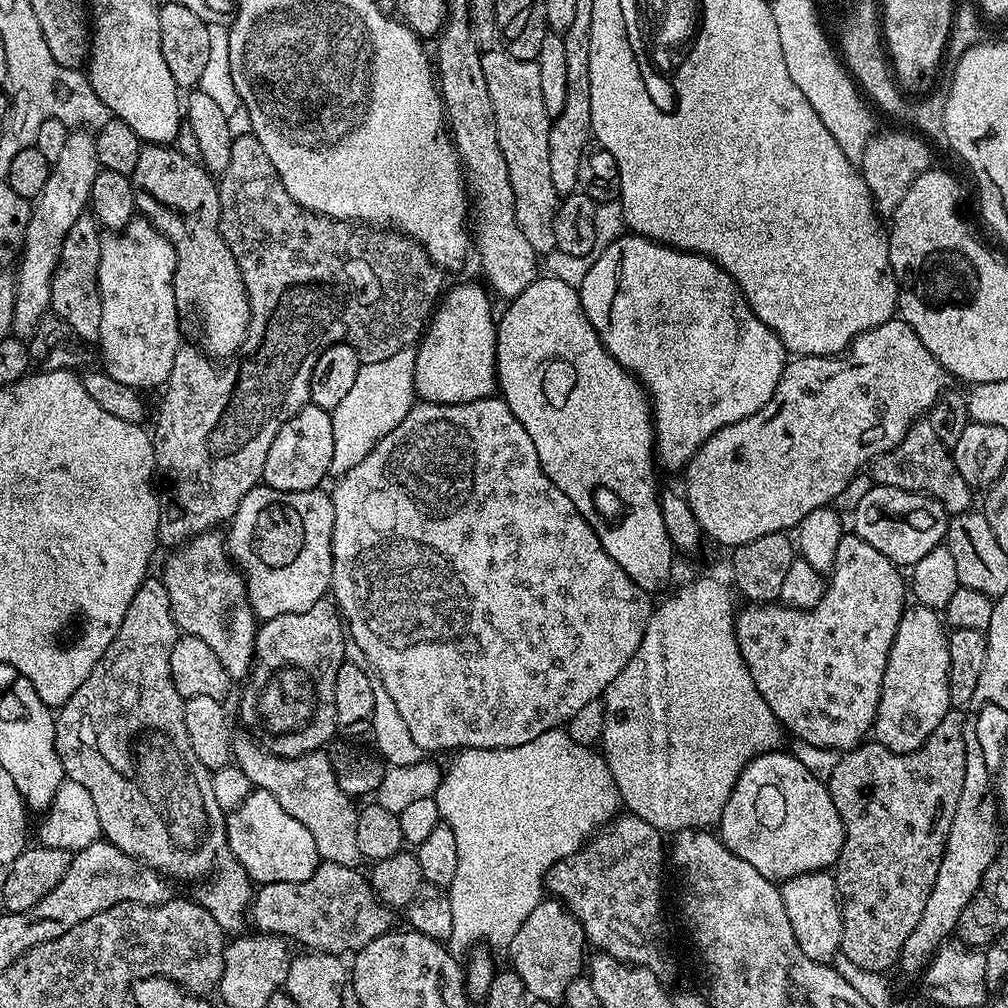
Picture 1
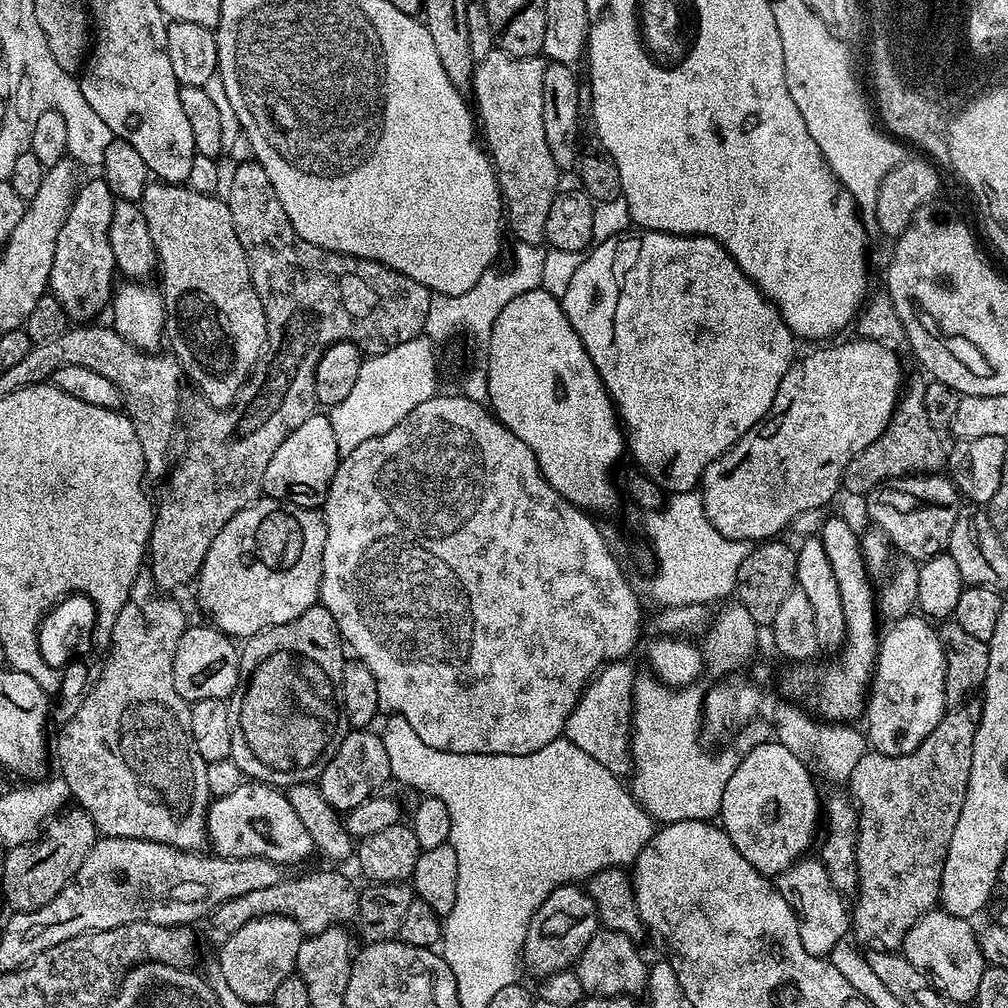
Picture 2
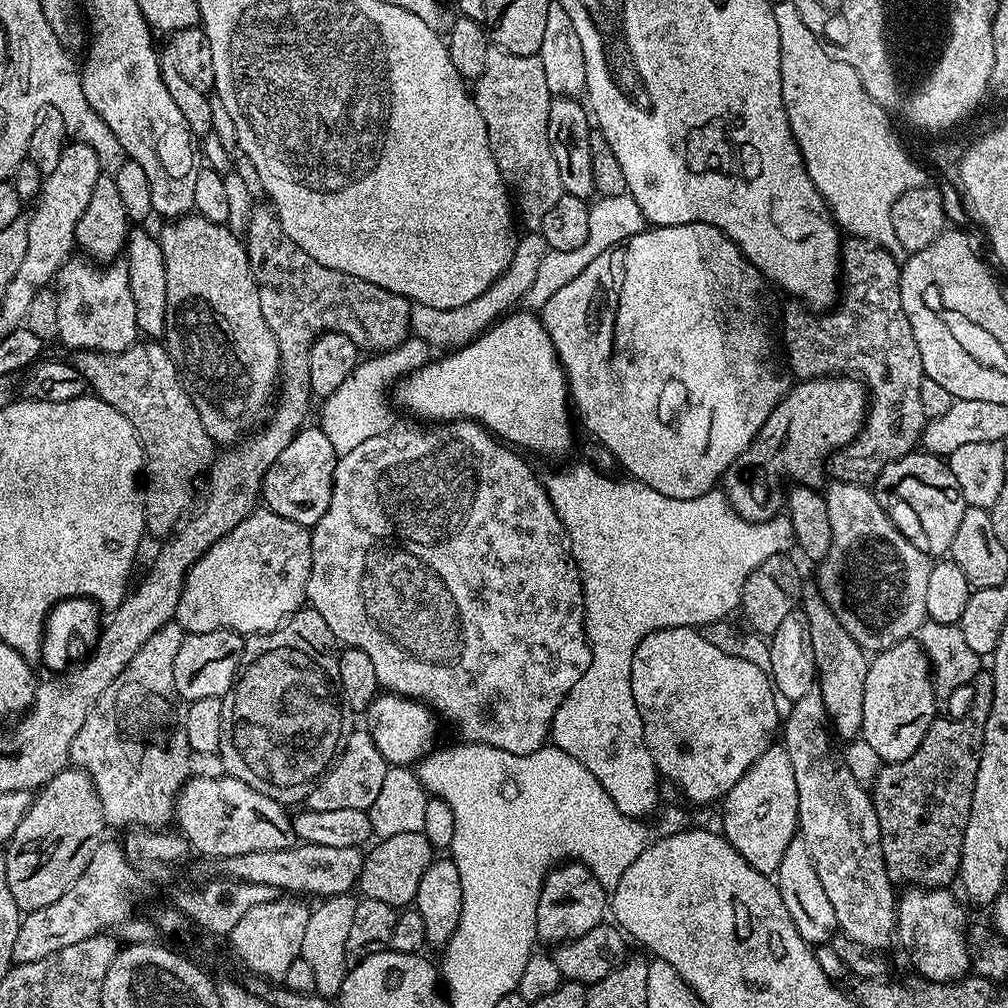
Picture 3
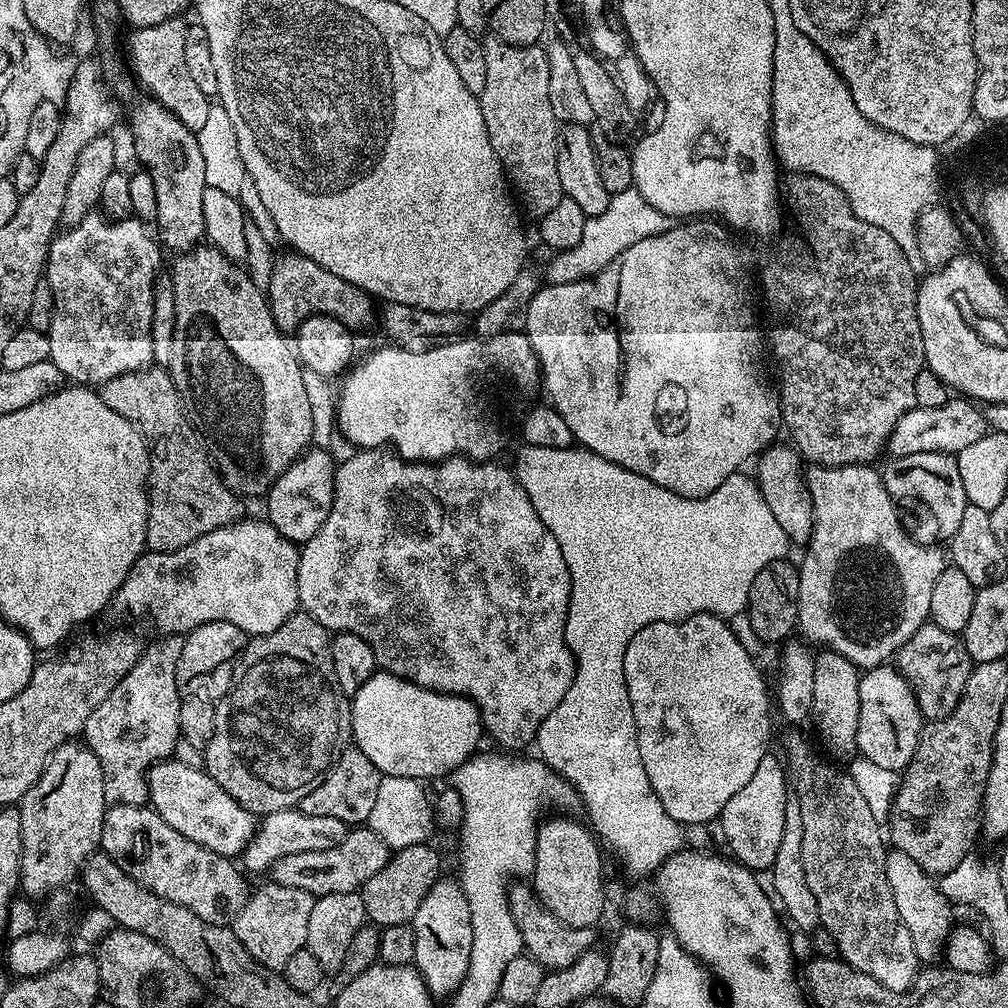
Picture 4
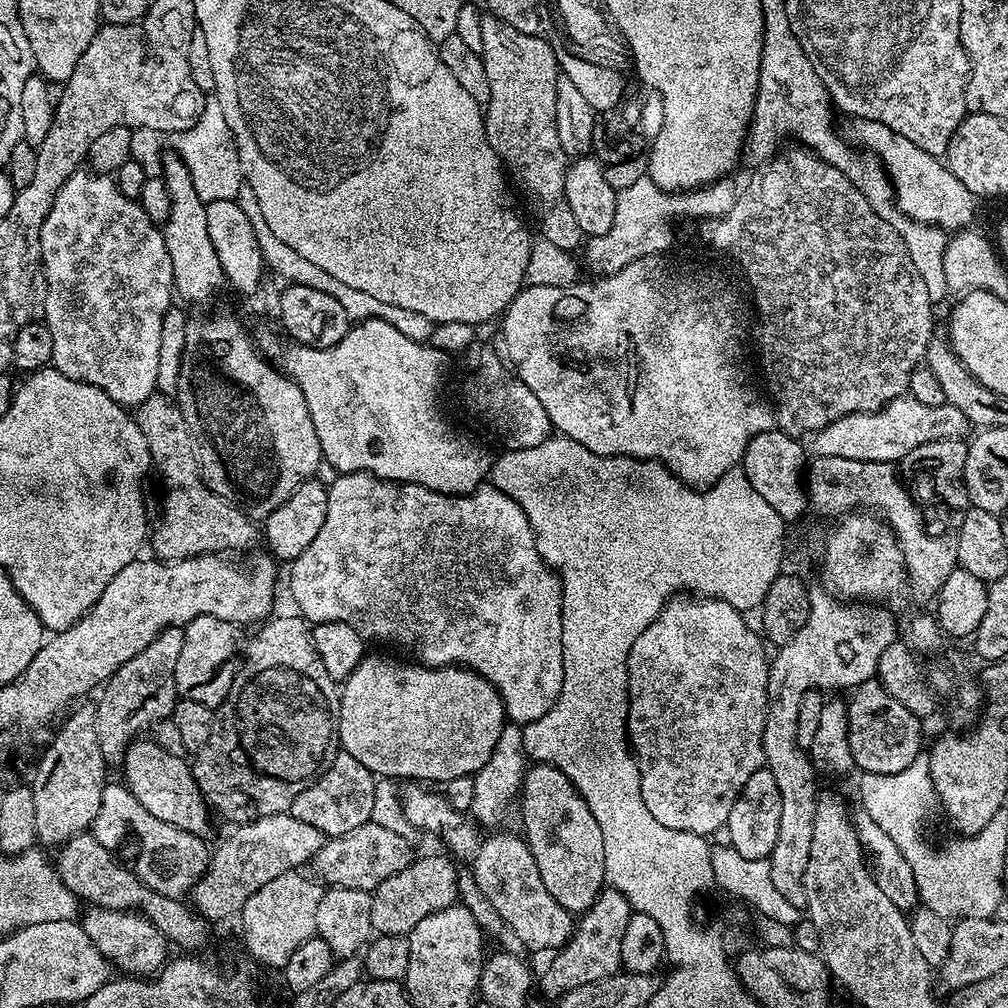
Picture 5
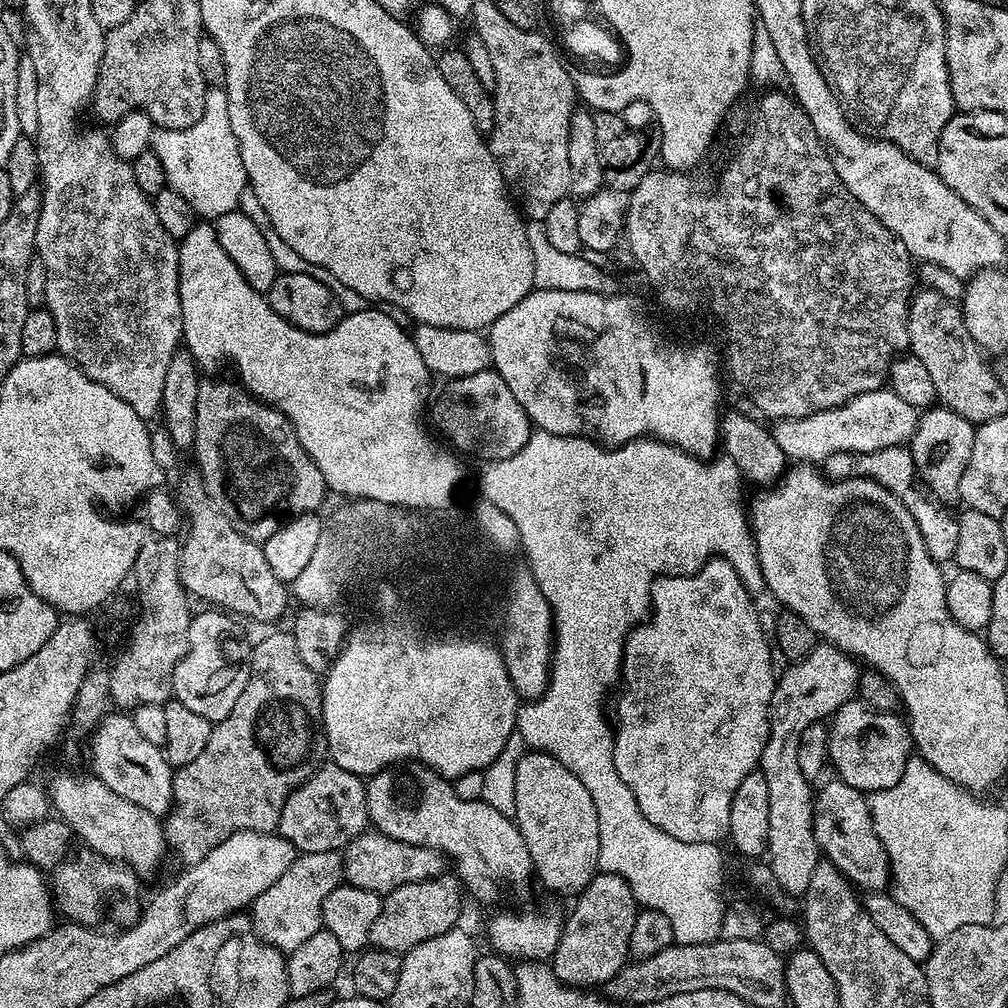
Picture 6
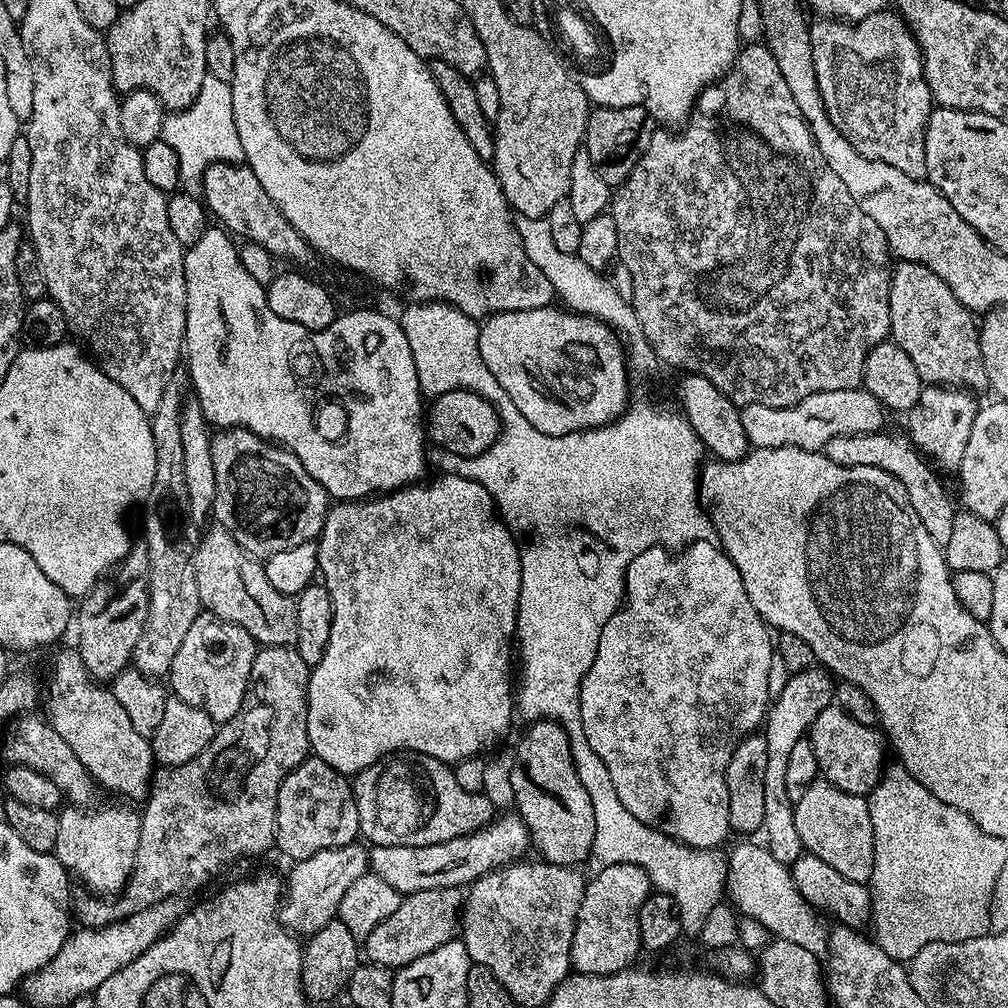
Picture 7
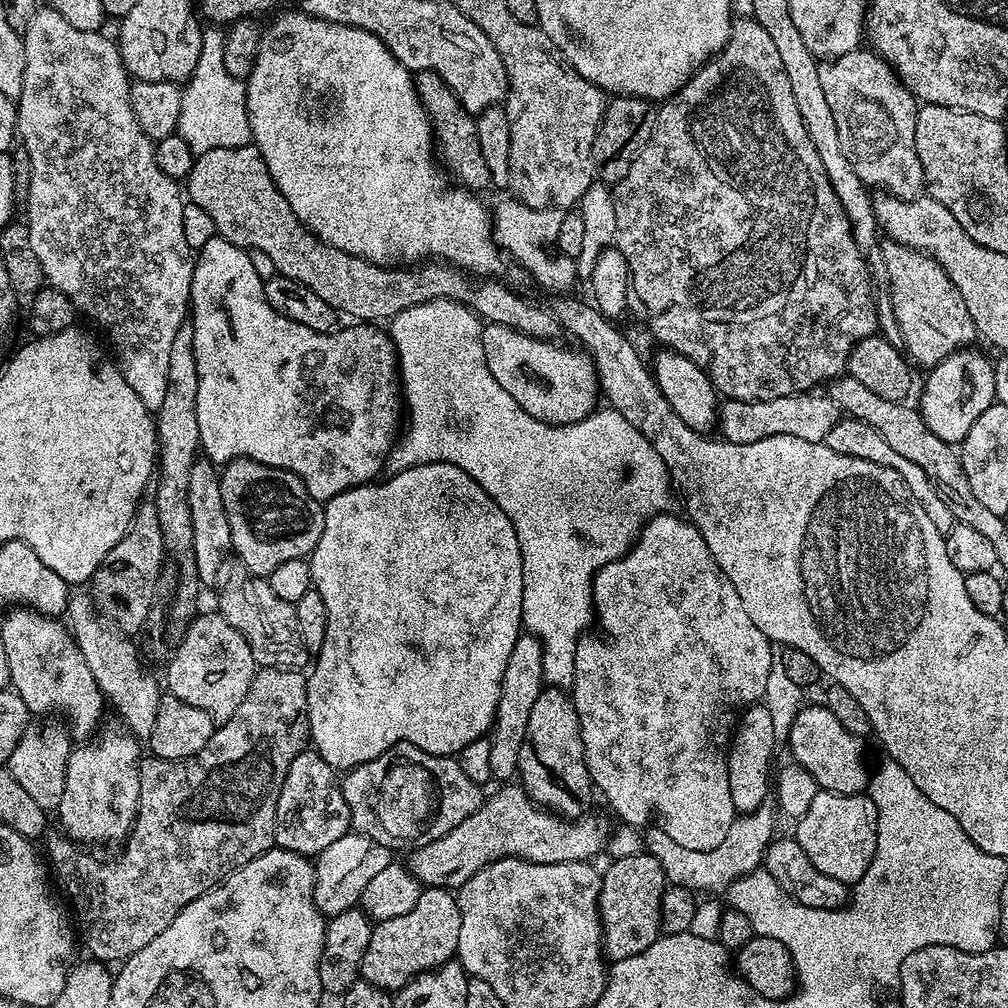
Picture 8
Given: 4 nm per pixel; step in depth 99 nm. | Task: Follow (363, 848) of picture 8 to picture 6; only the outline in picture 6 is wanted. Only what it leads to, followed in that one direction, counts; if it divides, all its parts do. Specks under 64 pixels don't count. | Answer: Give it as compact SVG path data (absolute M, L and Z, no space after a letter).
M339 851L306 852L297 855L296 861L250 905L252 929L262 942L277 948L279 952L298 950L310 934L321 931L324 915L322 902L330 890L340 887L344 880L344 861Z

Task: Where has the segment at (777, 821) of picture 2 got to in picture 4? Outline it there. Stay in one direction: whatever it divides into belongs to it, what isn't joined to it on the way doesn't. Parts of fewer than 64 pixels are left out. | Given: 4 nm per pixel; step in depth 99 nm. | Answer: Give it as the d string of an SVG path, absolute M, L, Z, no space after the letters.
M769 754L758 762L758 770L754 770L750 782L726 802L718 817L720 832L733 852L729 853L744 867L753 870L771 869L774 858L778 858L778 846L782 846L782 830L790 807L790 780L781 757L777 756Z

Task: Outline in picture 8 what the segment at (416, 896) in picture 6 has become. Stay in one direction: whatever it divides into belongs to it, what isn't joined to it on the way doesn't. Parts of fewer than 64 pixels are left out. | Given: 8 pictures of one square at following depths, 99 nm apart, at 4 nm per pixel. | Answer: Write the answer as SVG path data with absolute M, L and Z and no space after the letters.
M425 887L418 902L399 918L381 920L370 934L370 946L362 954L360 976L374 986L398 990L431 968L439 968L456 955L458 930L462 930L460 901L447 888Z

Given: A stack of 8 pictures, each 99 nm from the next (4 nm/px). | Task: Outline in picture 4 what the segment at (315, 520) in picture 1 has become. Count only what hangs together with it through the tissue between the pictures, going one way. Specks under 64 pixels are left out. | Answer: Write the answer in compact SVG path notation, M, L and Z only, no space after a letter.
M241 518L173 552L145 551L116 591L114 608L129 612L136 620L153 620L164 634L187 634L206 622L225 620L249 637L265 636L278 630L297 611L299 561L300 548L282 538L267 519Z

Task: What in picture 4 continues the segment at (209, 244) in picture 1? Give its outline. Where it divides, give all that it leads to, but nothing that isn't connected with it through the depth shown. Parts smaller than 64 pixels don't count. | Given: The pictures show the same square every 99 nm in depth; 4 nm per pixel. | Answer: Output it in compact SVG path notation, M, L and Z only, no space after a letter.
M197 246L181 252L175 257L172 264L170 279L174 290L174 343L170 345L170 358L166 362L166 370L171 374L174 386L184 403L184 410L189 420L198 429L203 443L206 445L209 457L216 465L216 471L224 479L224 485L237 497L260 496L267 494L274 482L284 471L293 464L301 454L308 451L313 443L312 431L316 428L316 420L312 417L312 400L308 397L308 388L304 385L305 369L296 358L293 345L289 337L280 331L280 327L274 322L272 311L268 305L267 295L240 269L239 263L229 260L213 246Z

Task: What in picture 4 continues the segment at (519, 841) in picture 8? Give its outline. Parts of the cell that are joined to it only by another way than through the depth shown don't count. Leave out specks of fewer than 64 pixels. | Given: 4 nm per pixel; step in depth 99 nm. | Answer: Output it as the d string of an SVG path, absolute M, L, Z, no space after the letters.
M356 826L349 831L348 837L338 846L330 846L330 850L306 850L306 854L286 854L270 869L270 880L273 884L282 886L294 886L294 890L306 890L314 897L326 894L346 894L347 892L359 892L382 866L386 866L390 855L390 849L367 826Z

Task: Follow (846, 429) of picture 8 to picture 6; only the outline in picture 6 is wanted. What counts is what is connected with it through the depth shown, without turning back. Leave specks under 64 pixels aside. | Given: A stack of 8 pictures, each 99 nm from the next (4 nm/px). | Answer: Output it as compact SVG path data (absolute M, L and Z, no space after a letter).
M890 446L882 450L874 450L873 452L835 452L830 454L830 458L826 458L822 465L822 471L825 476L833 480L843 480L851 475L865 476L868 480L877 480L882 486L886 486L897 496L901 502L906 506L906 510L910 514L914 514L914 522L918 522L920 533L924 536L926 542L926 550L928 555L934 557L937 562L951 561L956 554L956 547L958 546L958 519L955 515L951 516L944 508L939 508L922 489L916 485L916 470L918 474L918 464L912 461L912 456L908 453L909 449L904 446Z

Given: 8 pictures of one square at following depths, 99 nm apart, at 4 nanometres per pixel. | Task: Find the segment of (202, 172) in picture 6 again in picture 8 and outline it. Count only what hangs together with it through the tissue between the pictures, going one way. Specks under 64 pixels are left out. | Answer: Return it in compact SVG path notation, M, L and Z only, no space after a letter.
M209 27L203 31L202 49L198 56L198 63L194 68L194 74L189 79L182 90L182 109L179 111L178 134L185 138L187 145L193 153L200 155L212 149L237 148L240 145L251 141L249 130L248 111L245 104L245 90L247 85L237 76L232 76L226 70L223 55L225 53L224 37L225 33L217 27Z

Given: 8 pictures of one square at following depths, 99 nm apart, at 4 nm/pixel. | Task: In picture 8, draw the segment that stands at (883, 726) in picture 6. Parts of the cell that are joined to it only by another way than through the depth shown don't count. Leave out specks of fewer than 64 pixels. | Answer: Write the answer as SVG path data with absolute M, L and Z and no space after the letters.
M826 706L800 709L793 720L786 745L792 751L791 759L801 764L816 780L817 789L854 796L863 793L870 783L870 764L864 761L865 741L850 734Z

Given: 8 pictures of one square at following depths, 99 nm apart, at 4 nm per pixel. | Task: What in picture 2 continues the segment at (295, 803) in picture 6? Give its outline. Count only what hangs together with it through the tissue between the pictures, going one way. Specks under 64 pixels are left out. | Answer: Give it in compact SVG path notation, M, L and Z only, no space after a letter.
M348 730L341 735L334 758L330 758L322 770L318 787L328 805L341 814L347 814L354 810L354 806L362 806L362 802L377 795L383 789L380 787L391 780L390 761L380 735L372 730Z

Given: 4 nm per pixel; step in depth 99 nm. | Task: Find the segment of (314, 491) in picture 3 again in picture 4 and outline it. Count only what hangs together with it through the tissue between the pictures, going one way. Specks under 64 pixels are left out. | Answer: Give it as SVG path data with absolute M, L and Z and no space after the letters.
M317 446L309 447L308 451L296 459L274 482L272 489L266 494L269 524L282 534L282 538L291 540L293 544L302 546L318 530L322 530L322 522L326 522L328 511L332 508L332 492L336 489L337 461L332 459L331 451L324 452Z

